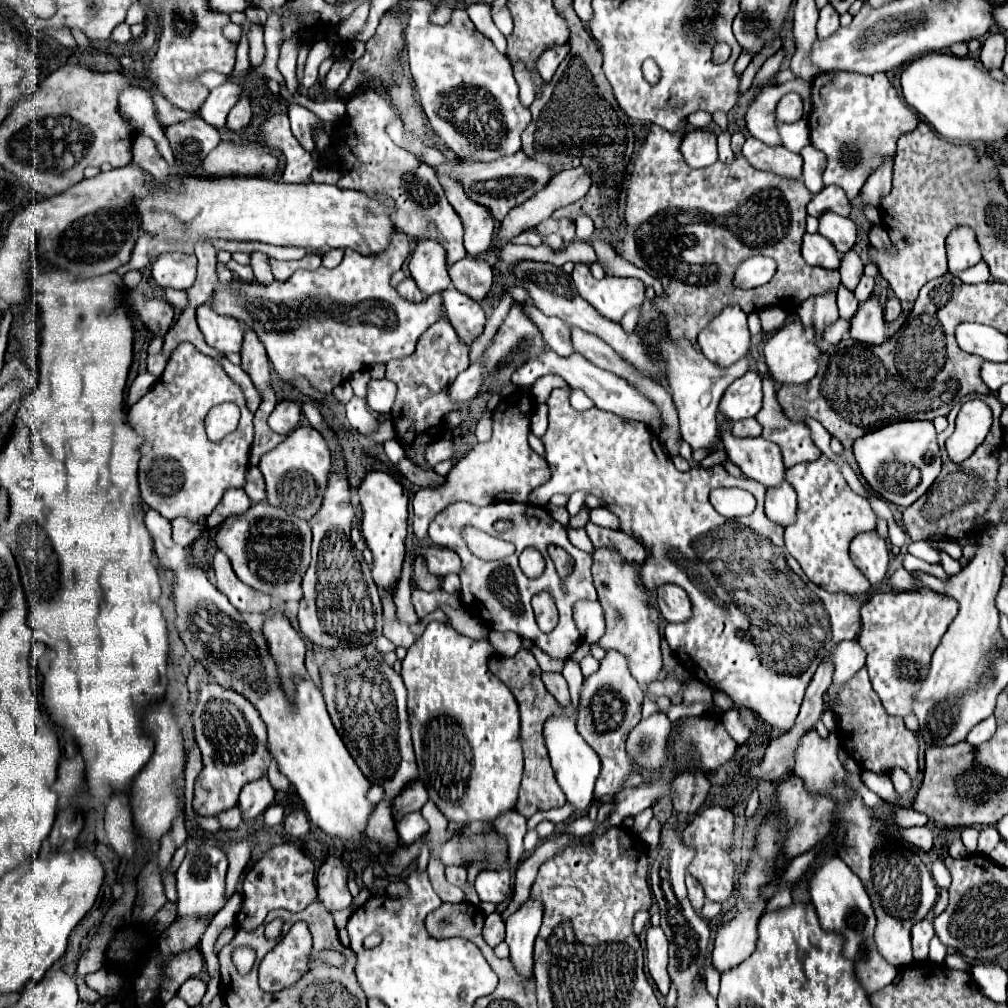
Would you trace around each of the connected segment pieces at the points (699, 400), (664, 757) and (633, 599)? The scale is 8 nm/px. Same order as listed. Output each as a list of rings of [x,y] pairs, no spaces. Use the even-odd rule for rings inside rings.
[[[668,334],[662,336],[660,342],[656,344],[656,354],[666,366],[666,378],[670,382],[670,394],[674,398],[674,404],[676,404],[678,416],[680,416],[682,438],[692,448],[712,446],[716,440],[716,430],[718,430],[718,422],[716,422],[718,400],[722,398],[726,388],[736,378],[744,376],[744,372],[750,366],[748,358],[742,358],[740,362],[736,362],[730,368],[720,368],[720,366],[712,364],[708,358],[704,358],[700,352],[696,352],[696,348],[686,338],[672,340]]]
[[[654,712],[646,720],[640,720],[626,740],[626,750],[634,764],[652,772],[668,762],[668,738],[672,722],[664,712]]]
[[[598,548],[594,552],[592,574],[594,574],[594,586],[598,590],[598,600],[604,608],[604,618],[606,618],[606,632],[598,640],[598,644],[606,650],[614,648],[614,650],[622,652],[630,662],[632,676],[642,686],[648,686],[650,682],[658,680],[658,674],[662,670],[660,632],[648,618],[650,616],[648,608],[646,608],[648,590],[640,584],[638,568],[632,564],[626,564],[618,552]]]

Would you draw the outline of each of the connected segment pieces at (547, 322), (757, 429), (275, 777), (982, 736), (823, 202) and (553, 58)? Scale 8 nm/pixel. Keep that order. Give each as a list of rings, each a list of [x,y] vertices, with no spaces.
[[[532,304],[524,306],[528,316],[532,318],[532,322],[540,328],[546,344],[560,356],[570,356],[574,354],[574,348],[570,344],[570,326],[566,326],[562,320],[558,318],[548,318],[546,314],[542,314],[538,308],[534,308]]]
[[[746,418],[738,420],[732,424],[732,434],[738,438],[756,438],[762,434],[762,426],[758,424],[756,418]]]
[[[272,759],[268,772],[267,777],[272,784],[273,788],[276,791],[283,791],[287,792],[290,787],[290,782],[288,779],[279,771],[278,765],[274,759]]]
[[[990,716],[990,720],[984,720],[984,722],[980,722],[978,726],[972,728],[966,742],[970,742],[972,746],[978,746],[978,744],[990,740],[994,736],[994,732],[996,732],[996,720],[994,720],[994,716]]]
[[[826,186],[808,204],[808,214],[820,218],[824,212],[836,212],[840,216],[850,214],[850,200],[838,186]]]
[[[568,44],[550,48],[550,52],[546,50],[546,52],[538,58],[536,68],[538,68],[538,72],[540,72],[540,76],[542,76],[544,82],[550,82],[550,80],[552,80],[552,76],[554,76],[554,72],[556,72],[558,64],[564,60],[566,54],[568,54]]]

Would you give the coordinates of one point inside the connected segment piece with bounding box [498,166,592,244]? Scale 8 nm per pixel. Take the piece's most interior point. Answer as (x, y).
(568, 186)

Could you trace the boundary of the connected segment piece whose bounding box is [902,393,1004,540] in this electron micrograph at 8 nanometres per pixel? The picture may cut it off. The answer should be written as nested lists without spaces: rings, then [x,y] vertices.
[[[968,394],[962,397],[959,402],[953,406],[947,415],[948,427],[944,432],[940,432],[940,446],[944,446],[946,438],[954,432],[955,419],[961,408],[961,405],[967,400],[980,398],[984,400],[992,414],[994,414],[994,424],[986,436],[986,440],[980,444],[980,448],[962,464],[954,464],[952,460],[948,460],[948,456],[944,458],[944,468],[958,468],[956,472],[948,472],[942,474],[926,492],[926,496],[918,502],[914,502],[912,506],[908,506],[902,512],[902,526],[906,530],[906,534],[910,536],[910,540],[930,540],[932,536],[940,536],[940,538],[948,538],[948,540],[960,540],[962,536],[974,536],[978,532],[976,524],[982,520],[982,516],[988,510],[988,504],[994,496],[994,482],[998,476],[998,466],[1000,466],[1000,448],[1004,444],[1004,428],[1000,424],[1000,414],[1004,404],[994,395]]]

